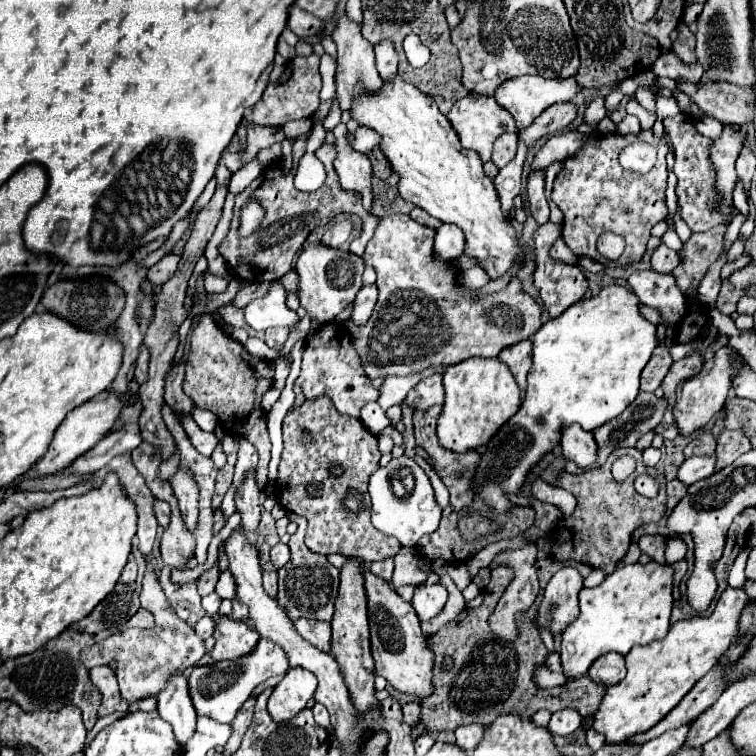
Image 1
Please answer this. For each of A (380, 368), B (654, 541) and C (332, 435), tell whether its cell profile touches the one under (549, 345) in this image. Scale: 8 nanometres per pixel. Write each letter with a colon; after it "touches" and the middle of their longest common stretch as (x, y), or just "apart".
A: touches (537, 331)
B: apart
C: apart

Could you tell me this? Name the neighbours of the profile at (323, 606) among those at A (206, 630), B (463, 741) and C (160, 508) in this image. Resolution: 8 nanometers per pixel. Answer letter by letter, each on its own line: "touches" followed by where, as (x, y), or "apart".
A: apart
B: apart
C: apart

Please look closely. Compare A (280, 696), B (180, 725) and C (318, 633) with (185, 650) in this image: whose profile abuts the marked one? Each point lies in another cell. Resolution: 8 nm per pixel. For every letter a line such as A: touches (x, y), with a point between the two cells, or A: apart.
A: apart
B: touches (168, 679)
C: apart

